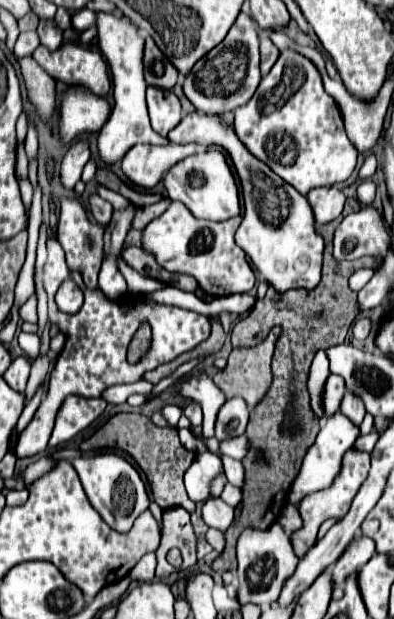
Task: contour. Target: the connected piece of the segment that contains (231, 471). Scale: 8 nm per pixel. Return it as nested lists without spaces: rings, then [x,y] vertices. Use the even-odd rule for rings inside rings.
[[[221,458],[221,460],[223,460],[223,466],[225,466],[225,476],[227,476],[229,484],[233,484],[237,488],[243,488],[243,484],[245,484],[243,462],[233,460],[233,458]]]

